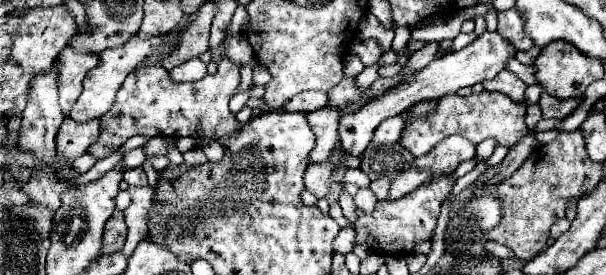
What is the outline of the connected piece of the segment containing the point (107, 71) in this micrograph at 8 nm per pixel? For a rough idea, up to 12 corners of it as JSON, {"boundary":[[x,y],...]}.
{"boundary":[[177,32],[131,36],[101,52],[71,118],[101,118],[125,78]]}

